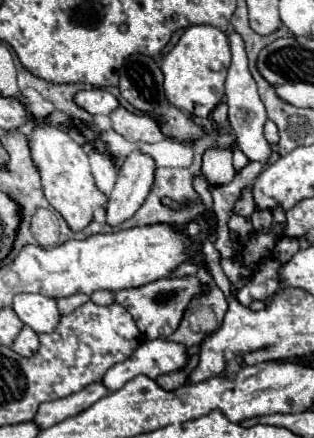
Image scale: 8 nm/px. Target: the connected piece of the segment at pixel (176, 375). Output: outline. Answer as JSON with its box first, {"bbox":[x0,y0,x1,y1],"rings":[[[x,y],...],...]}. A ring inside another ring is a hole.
{"bbox":[157,354,199,391],"rings":[[[195,354],[190,358],[189,363],[184,369],[165,375],[160,375],[157,378],[157,382],[166,391],[173,391],[187,381],[189,373],[191,373],[191,371],[197,367],[198,363],[199,355]]]}

